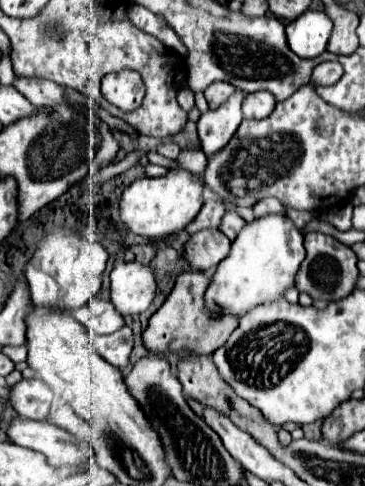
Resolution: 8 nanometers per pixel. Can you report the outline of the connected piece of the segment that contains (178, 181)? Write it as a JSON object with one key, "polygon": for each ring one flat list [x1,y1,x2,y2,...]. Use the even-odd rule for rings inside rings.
{"polygon":[[187,169,169,171,165,177,157,177,157,179,143,177,143,179,133,181,123,191,121,203,119,203,119,215,125,227,133,231,135,235,143,235,149,239,167,237,167,235,183,231,193,221,193,217,199,213,203,205,201,191,203,187,201,187,199,177]]}

